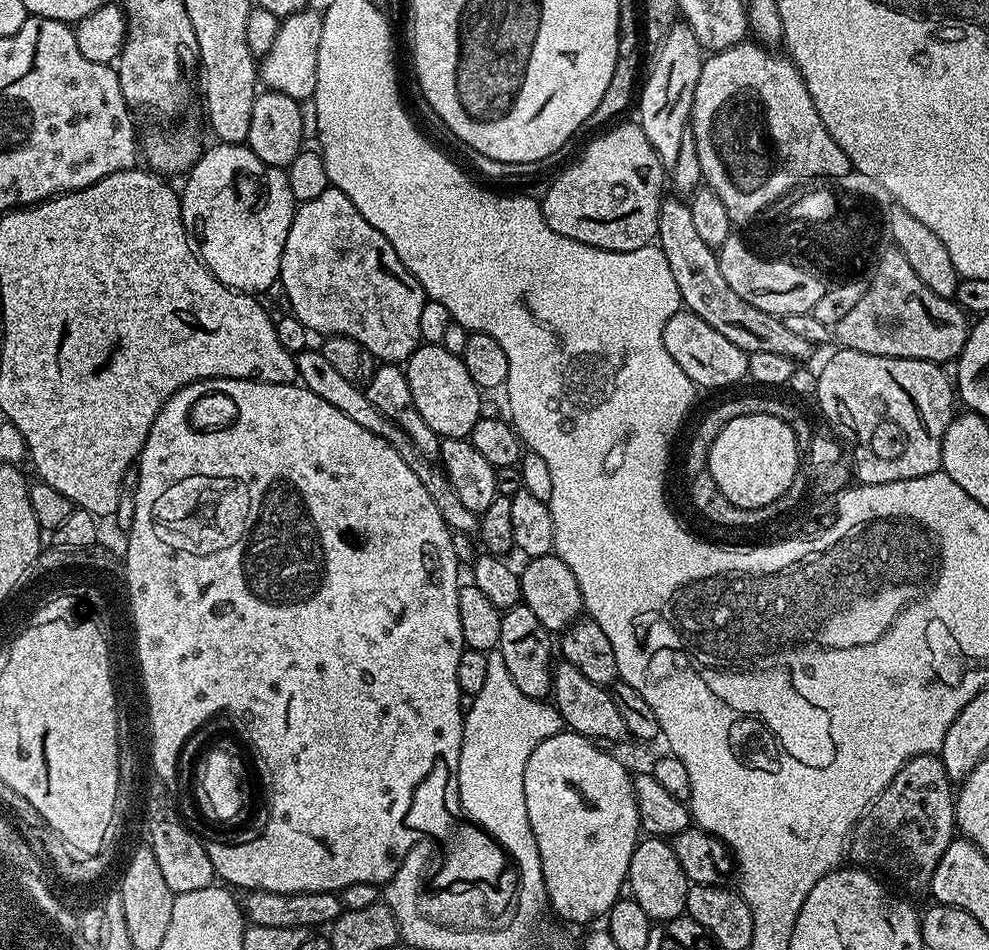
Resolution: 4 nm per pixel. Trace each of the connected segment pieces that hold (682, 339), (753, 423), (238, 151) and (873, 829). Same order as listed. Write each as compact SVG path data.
M681 310L672 315L664 327L664 345L670 350L670 358L682 366L686 378L690 378L697 389L728 388L748 376L749 353L722 338L714 326L706 326L693 312Z
M774 416L734 418L710 446L707 471L734 506L746 509L769 506L777 497L786 494L798 471L792 431L778 426L778 418Z
M216 142L213 145L213 148L205 147L201 151L196 165L186 173L188 181L184 184L184 192L182 188L179 193L180 217L184 219L184 227L194 237L200 259L227 288L261 294L280 279L282 250L286 246L286 234L292 225L298 201L290 190L285 169L263 164L244 144Z
M939 755L915 756L913 760L904 763L898 774L894 774L894 782L886 786L884 793L874 801L867 814L853 828L850 856L856 859L853 861L857 865L869 870L879 870L881 873L900 872L900 880L908 888L927 889L942 854L946 854L946 846L950 846L957 832L954 784L948 779Z

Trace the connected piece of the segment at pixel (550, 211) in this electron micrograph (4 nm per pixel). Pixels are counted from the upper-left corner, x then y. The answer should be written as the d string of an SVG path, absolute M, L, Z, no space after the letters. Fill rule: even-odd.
M617 123L617 128L609 127L605 136L592 140L584 157L572 164L552 185L548 193L542 196L540 209L546 226L566 238L574 238L586 246L594 246L611 252L629 252L656 240L656 231L660 221L660 202L666 195L666 169L659 160L654 146L647 141L646 134L639 123Z

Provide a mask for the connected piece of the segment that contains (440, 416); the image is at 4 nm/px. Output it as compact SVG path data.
M421 343L414 355L406 361L406 373L410 386L410 393L414 396L414 403L422 414L423 421L434 430L441 438L468 438L471 437L474 426L480 421L482 409L480 409L481 389L477 388L474 378L466 371L463 359L450 350L446 350L443 344Z

